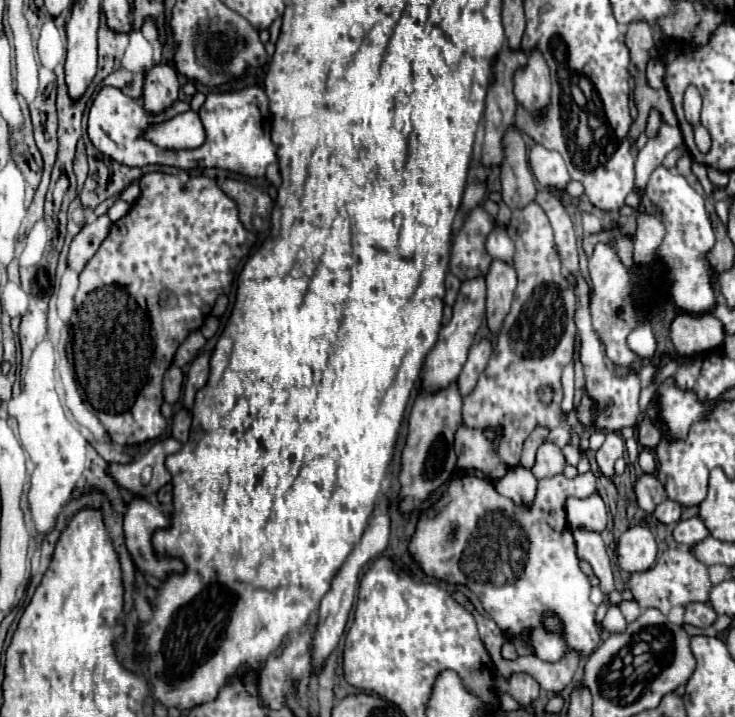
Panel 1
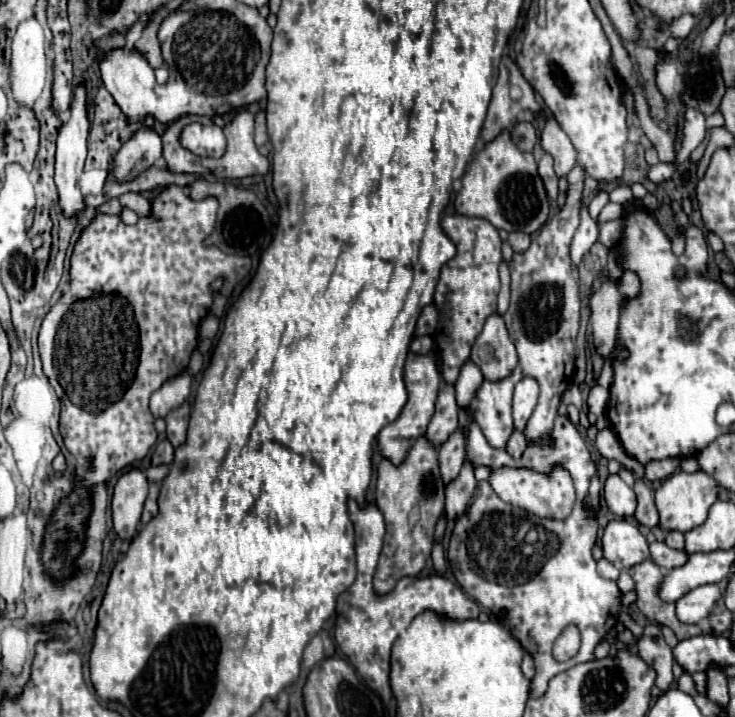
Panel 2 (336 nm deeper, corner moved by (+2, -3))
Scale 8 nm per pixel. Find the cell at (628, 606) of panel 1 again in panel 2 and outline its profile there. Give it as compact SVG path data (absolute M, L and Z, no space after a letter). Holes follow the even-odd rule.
M658 624L644 626L642 636L638 638L638 654L656 670L656 686L658 688L670 688L674 676L672 676L672 648L664 642L662 632Z

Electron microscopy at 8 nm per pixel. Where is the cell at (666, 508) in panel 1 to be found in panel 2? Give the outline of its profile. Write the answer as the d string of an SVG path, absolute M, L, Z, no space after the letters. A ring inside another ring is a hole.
M636 478L633 489L638 496L638 508L636 508L634 518L648 528L658 526L660 518L658 518L658 510L654 506L654 492L644 483L642 478Z

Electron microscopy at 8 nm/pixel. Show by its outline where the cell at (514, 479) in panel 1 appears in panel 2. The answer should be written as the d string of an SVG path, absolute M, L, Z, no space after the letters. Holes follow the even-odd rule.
M514 430L514 434L510 436L510 440L508 440L508 446L506 446L506 452L512 456L512 458L520 458L522 456L522 452L526 450L526 438L524 438L524 434L522 432L516 432Z

